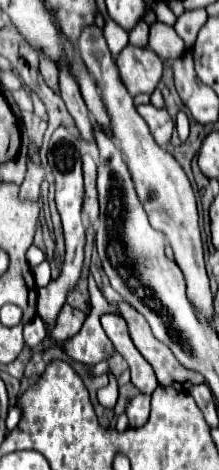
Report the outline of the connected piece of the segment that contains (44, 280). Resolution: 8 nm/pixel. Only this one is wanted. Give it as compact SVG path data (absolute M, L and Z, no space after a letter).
M43 262L43 264L35 266L35 268L33 268L33 278L35 278L35 284L37 284L37 286L47 286L49 280L51 280L49 262Z

